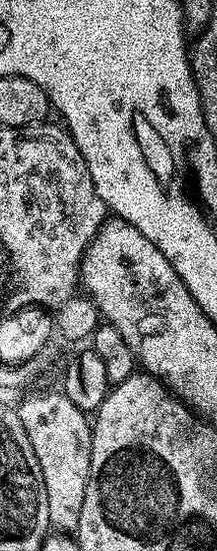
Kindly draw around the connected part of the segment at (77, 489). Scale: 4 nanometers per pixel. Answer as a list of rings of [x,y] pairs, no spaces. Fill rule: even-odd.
[[[63,391],[56,392],[40,392],[37,396],[28,396],[21,404],[18,404],[20,413],[20,421],[26,430],[26,438],[30,438],[30,446],[34,450],[34,458],[38,458],[38,470],[42,470],[42,482],[46,486],[46,514],[48,515],[48,527],[56,534],[72,534],[75,533],[78,526],[78,517],[82,514],[82,498],[86,498],[86,482],[90,474],[90,450],[92,449],[92,425],[89,417],[82,410],[78,410],[78,406],[74,406],[74,402],[70,402],[70,398],[64,396]]]

